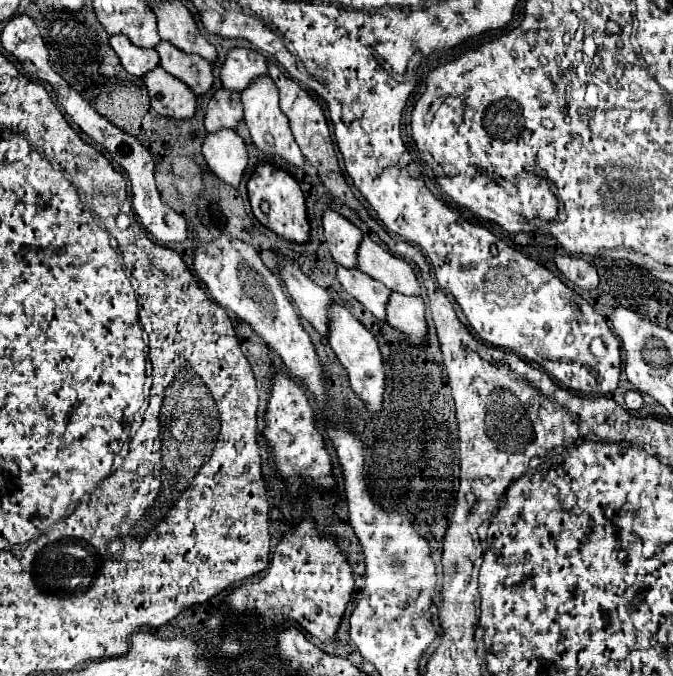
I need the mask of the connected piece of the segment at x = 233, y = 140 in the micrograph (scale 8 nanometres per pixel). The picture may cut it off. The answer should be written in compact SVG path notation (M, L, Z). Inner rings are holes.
M235 131L207 133L203 139L203 157L219 179L231 187L239 185L247 167L247 149Z

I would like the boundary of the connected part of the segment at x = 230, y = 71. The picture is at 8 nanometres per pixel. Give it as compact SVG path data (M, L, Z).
M245 47L231 49L219 71L223 87L239 93L259 75L267 75L267 61L261 53Z

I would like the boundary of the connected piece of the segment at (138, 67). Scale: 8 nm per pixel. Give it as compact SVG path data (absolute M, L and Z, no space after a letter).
M113 35L111 39L111 47L115 49L115 53L121 59L121 65L127 69L127 73L135 75L135 77L143 77L147 71L155 69L159 65L159 57L157 51L149 51L149 49L141 49L141 47L133 47L133 43L129 43L129 39L125 39L125 35Z

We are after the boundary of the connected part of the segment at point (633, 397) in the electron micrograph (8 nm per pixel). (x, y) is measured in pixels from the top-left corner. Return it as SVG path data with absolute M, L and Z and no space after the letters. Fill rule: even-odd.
M629 391L625 395L625 407L630 411L637 411L643 407L643 397L637 391Z

